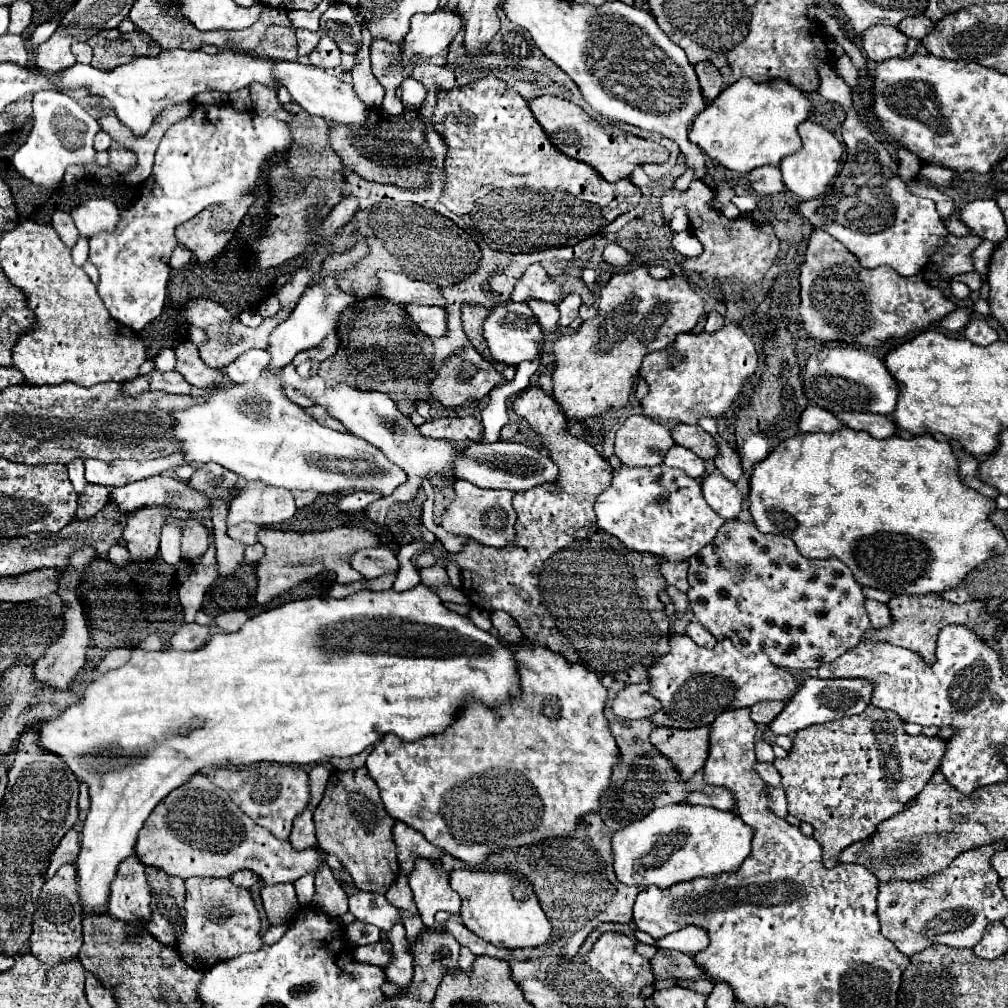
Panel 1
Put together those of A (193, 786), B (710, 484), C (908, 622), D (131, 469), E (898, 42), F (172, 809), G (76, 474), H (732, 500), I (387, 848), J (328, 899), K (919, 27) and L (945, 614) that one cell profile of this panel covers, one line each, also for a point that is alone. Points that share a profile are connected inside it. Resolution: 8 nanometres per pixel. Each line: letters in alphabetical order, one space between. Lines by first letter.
A F
B H
C L
D
E
G
I
J
K

